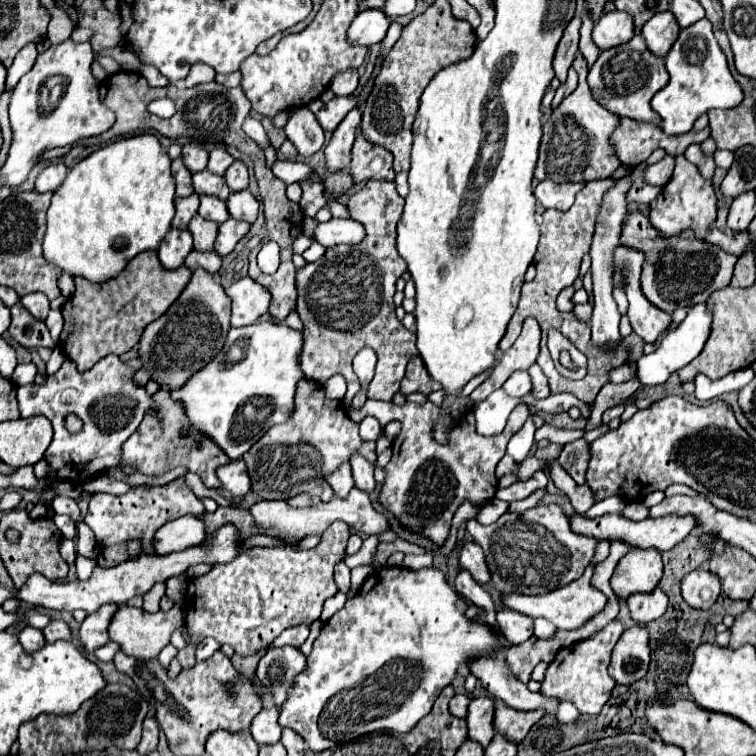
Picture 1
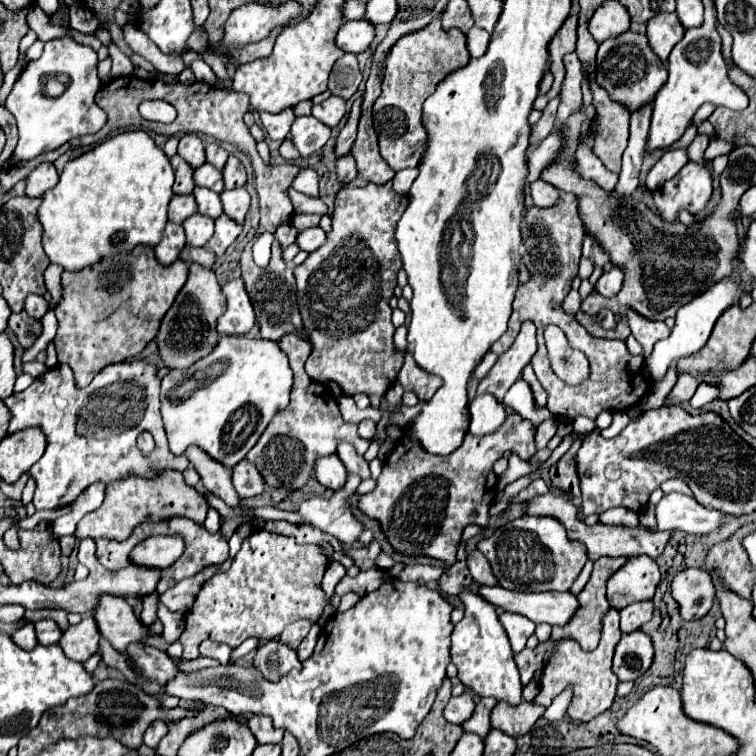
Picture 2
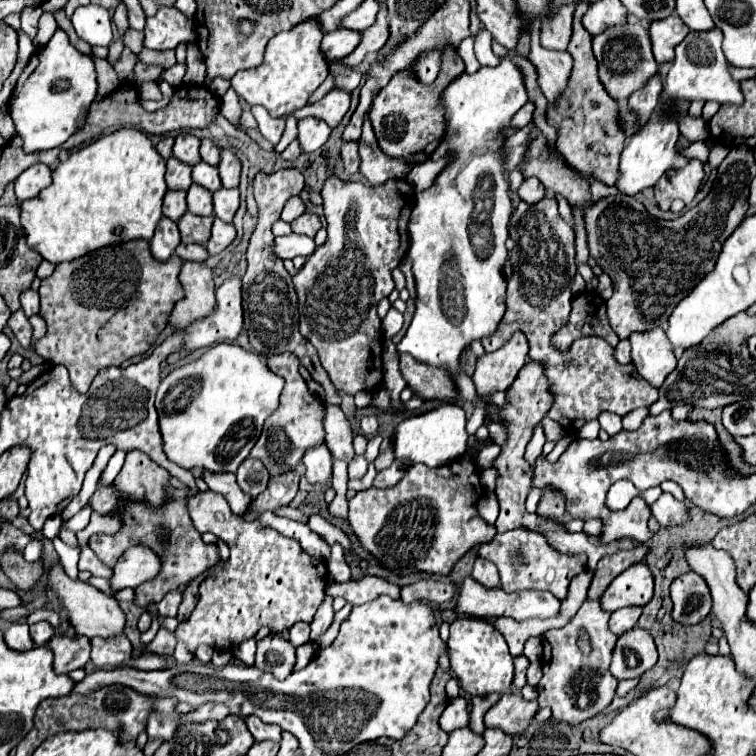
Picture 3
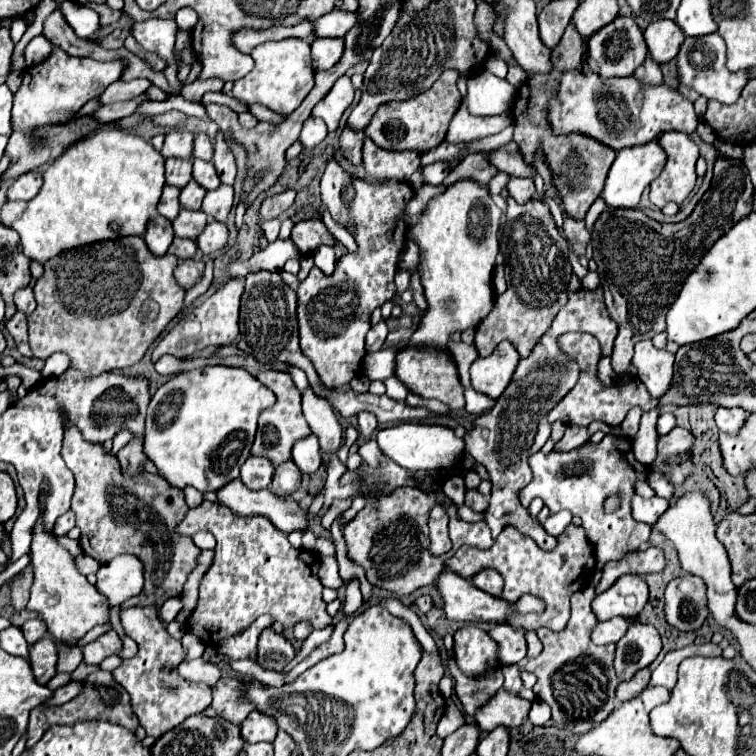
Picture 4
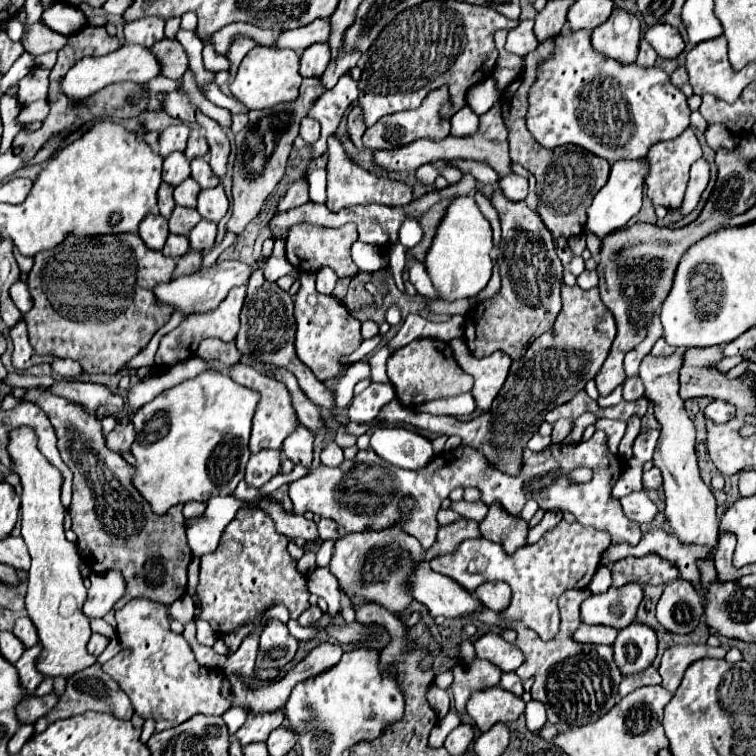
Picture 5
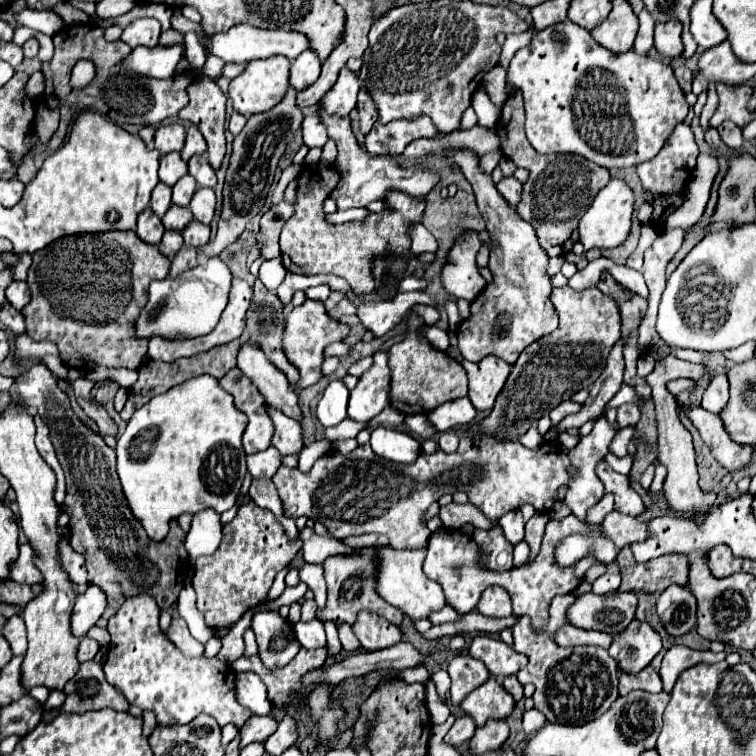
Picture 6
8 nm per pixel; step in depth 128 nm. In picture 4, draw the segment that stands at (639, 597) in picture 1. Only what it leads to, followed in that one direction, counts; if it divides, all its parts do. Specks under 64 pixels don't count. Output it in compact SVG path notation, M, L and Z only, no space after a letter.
M620 616L610 618L610 620L606 620L606 622L600 622L600 624L594 628L594 632L592 632L592 642L594 642L594 644L618 642L618 640L624 636L624 632L628 630L628 626L630 626L630 620L628 620L628 618L620 618Z

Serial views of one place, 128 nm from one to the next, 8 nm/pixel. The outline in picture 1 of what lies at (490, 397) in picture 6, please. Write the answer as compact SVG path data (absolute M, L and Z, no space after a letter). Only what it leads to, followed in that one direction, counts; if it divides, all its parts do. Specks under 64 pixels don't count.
M526 318L522 332L512 344L512 348L504 352L502 360L492 368L490 376L470 394L470 400L474 404L482 402L488 394L498 390L514 370L528 370L538 358L540 350L538 346L540 346L540 326L534 318Z

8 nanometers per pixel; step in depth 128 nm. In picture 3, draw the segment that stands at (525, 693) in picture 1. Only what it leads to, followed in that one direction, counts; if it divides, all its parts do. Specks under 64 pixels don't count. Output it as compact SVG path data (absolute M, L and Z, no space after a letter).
M460 616L450 626L448 638L450 662L452 672L456 674L460 686L472 696L486 696L486 694L510 694L512 680L514 680L514 660L508 652L508 644L504 636L496 630L490 620L476 618L476 616Z

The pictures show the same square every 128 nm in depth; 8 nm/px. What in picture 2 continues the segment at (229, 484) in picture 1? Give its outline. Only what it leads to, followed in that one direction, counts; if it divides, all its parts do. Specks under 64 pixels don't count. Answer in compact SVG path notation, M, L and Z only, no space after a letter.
M246 460L238 462L232 468L232 484L242 498L258 496L264 492L264 480L260 472L256 472L256 468L252 468L252 464L248 464Z

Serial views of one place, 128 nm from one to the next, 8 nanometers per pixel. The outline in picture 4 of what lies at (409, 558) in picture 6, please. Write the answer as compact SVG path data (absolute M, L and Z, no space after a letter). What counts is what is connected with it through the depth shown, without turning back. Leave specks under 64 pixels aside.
M442 572L442 576L436 580L440 594L444 596L444 610L446 616L450 620L456 622L470 622L470 624L484 624L484 622L506 622L512 614L542 614L546 610L546 602L538 596L532 594L524 594L522 598L518 598L516 602L506 602L504 598L496 598L496 596L488 596L488 592L482 592L480 588L476 588L470 580L462 578L456 572Z

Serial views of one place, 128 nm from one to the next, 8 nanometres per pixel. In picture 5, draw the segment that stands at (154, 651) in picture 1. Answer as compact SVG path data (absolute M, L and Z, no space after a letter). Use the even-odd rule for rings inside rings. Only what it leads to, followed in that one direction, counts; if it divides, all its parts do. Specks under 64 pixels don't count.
M18 428L12 432L10 448L14 460L14 472L22 480L22 538L30 550L32 566L28 570L28 592L26 592L26 610L30 620L34 622L42 654L38 660L38 668L44 676L70 676L96 663L96 657L90 655L86 649L90 638L90 618L82 612L86 602L86 586L80 574L80 554L76 544L68 542L64 536L62 520L64 520L64 506L60 504L60 472L40 456L36 448L36 434L30 428ZM72 594L78 608L70 616L62 616L58 612L60 602L64 596Z

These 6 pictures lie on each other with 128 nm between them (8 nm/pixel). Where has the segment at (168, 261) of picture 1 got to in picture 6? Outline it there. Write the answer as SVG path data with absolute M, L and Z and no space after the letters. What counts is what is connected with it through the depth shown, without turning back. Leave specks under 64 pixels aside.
M146 208L140 216L138 216L138 228L136 228L136 234L148 242L148 244L154 244L158 246L162 236L164 236L164 226L162 226L162 220L154 214L152 208Z

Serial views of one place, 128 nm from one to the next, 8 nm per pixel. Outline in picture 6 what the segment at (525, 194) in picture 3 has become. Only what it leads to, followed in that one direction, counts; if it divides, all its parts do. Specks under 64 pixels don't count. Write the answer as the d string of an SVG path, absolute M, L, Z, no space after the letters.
M510 176L510 178L502 178L502 180L498 182L498 192L506 198L506 202L508 202L508 204L516 206L516 204L520 202L522 182L520 182L520 180L516 180L514 176Z

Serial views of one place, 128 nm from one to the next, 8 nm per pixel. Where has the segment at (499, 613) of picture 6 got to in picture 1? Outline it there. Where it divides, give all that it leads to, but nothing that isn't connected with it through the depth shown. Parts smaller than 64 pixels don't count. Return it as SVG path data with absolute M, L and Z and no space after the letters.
M474 542L462 544L458 560L460 560L460 566L464 570L468 570L478 584L486 584L490 580L490 572L488 572L486 562L484 562L484 552Z

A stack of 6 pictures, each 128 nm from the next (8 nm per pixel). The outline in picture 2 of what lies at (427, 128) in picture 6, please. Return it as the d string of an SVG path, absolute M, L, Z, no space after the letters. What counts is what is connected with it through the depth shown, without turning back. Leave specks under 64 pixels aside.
M436 16L428 28L402 36L386 56L382 94L374 102L374 130L380 142L382 158L394 172L416 168L426 148L426 130L422 126L422 104L434 92L446 74L466 66L470 60L466 36L458 28L444 30L442 16Z

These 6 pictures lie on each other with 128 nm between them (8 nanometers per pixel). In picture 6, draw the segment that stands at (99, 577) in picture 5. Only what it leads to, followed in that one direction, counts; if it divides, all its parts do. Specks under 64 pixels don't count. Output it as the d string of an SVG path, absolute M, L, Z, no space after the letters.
M90 584L88 590L84 594L80 594L78 600L76 600L76 604L74 604L72 632L78 638L82 638L98 622L98 618L106 610L106 606L108 606L106 594L98 586Z

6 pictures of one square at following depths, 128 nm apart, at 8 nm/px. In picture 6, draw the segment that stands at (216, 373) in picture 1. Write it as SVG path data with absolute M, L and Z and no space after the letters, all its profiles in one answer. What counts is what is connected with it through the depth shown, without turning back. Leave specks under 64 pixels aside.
M208 374L190 378L168 392L154 396L134 412L126 432L118 438L118 476L134 516L144 524L144 530L152 540L162 540L168 534L168 522L178 518L182 512L196 514L204 508L214 508L222 514L234 506L246 474L246 452L242 448L246 424L248 418L236 408L234 396Z

